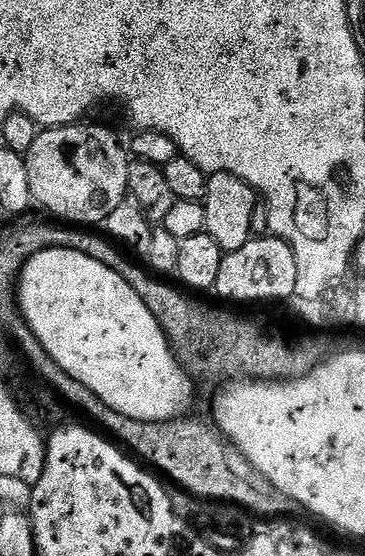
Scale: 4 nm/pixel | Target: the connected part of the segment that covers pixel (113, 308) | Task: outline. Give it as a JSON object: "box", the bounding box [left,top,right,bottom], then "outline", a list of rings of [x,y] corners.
{"box":[18,247,196,423],"outline":[[[54,247],[37,252],[24,264],[22,273],[18,275],[18,303],[23,319],[45,349],[45,353],[49,353],[53,362],[65,373],[69,373],[69,377],[73,377],[77,383],[85,385],[85,389],[97,393],[99,400],[105,405],[109,405],[109,409],[121,413],[126,419],[136,419],[146,423],[175,421],[186,416],[183,414],[191,407],[191,394],[195,391],[194,385],[196,386],[192,376],[187,374],[183,364],[176,359],[175,352],[171,350],[171,344],[167,341],[166,333],[161,329],[157,319],[153,317],[153,313],[149,313],[145,301],[141,301],[141,297],[137,297],[137,293],[131,288],[129,281],[125,281],[125,277],[113,273],[113,269],[109,269],[109,265],[101,265],[101,261],[93,261],[93,257],[85,257],[85,253],[77,253],[73,249]]]}

